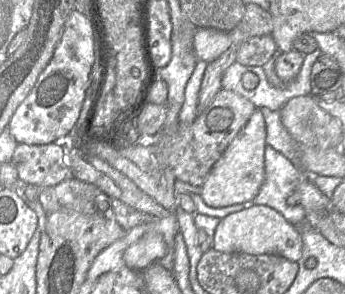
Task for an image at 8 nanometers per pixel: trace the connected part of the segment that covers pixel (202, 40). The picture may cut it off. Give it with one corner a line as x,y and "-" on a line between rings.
197,28
194,34
193,47
198,60
206,63
215,61
231,45
229,32
214,28

